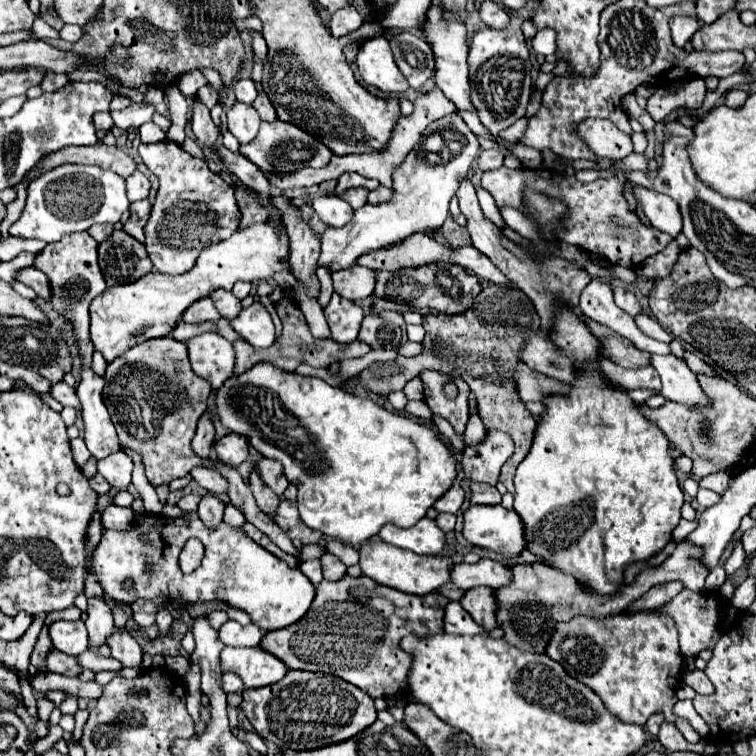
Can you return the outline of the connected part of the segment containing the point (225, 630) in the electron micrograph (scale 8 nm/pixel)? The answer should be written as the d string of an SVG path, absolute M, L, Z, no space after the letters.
M226 621L218 629L218 639L228 647L258 647L264 631L250 623L248 627L242 627L238 621Z

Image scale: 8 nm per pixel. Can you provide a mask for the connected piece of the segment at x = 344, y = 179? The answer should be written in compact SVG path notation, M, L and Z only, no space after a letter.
M344 173L344 175L340 175L338 187L336 187L334 193L340 193L340 191L350 189L350 187L364 187L368 191L374 191L376 187L380 187L380 183L376 179L370 179L370 177L358 175L358 173Z

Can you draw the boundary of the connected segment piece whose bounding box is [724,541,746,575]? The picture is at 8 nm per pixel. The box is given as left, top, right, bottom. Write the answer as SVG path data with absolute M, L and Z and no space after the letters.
M736 541L736 543L734 543L732 555L730 555L730 559L726 561L726 565L724 565L726 575L736 573L736 571L746 563L746 553L742 553L742 551L744 551L744 549L742 549L742 541Z

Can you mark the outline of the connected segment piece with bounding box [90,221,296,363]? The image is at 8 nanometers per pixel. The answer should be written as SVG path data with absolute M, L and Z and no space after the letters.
M256 223L244 229L238 229L230 239L218 243L214 247L206 247L196 265L178 277L168 277L162 273L148 273L142 279L126 285L108 287L98 299L90 303L90 335L96 351L104 355L110 363L112 359L126 353L130 347L152 339L152 337L168 337L172 327L178 323L182 311L190 307L190 303L208 297L210 291L222 287L226 291L232 289L236 281L254 281L276 277L282 289L290 289L294 285L294 275L290 267L284 263L288 255L288 235L286 231L274 231L270 223Z

